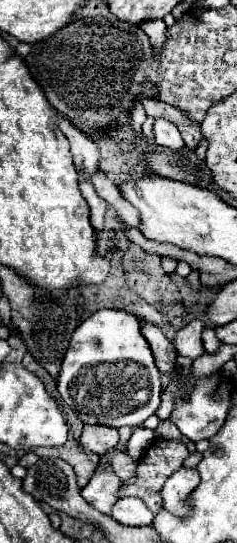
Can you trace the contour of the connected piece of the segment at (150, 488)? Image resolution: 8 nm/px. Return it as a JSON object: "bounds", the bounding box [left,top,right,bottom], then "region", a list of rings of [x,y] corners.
{"bounds":[119,438,189,514],"region":[[[157,438],[151,448],[145,450],[143,458],[137,464],[137,482],[123,486],[119,496],[137,496],[141,498],[147,508],[157,514],[163,508],[161,488],[165,480],[181,468],[185,458],[189,456],[187,446],[179,440],[161,440]]]}

